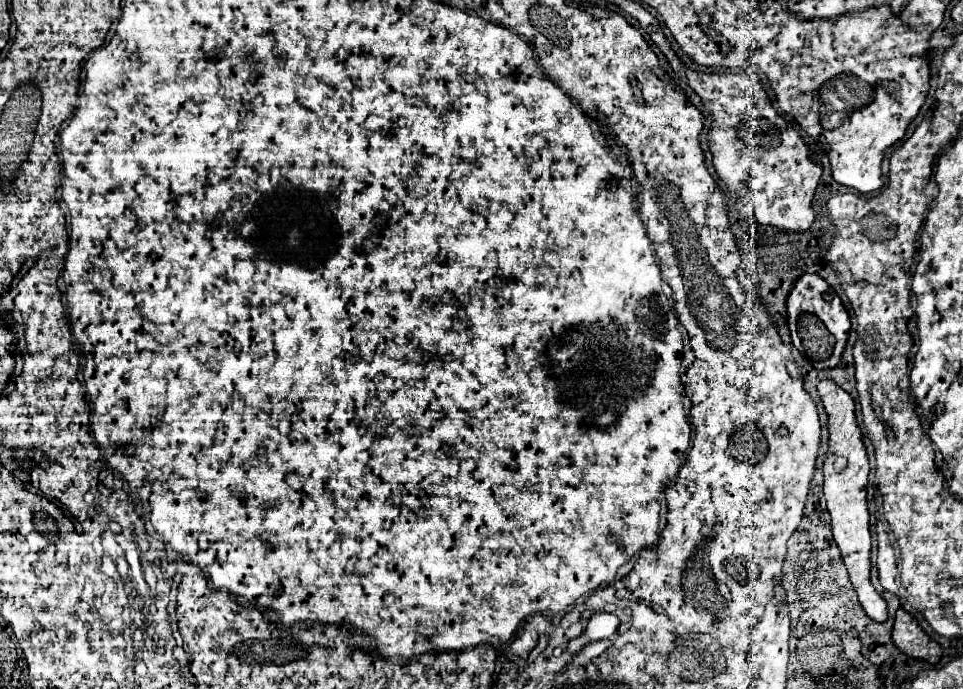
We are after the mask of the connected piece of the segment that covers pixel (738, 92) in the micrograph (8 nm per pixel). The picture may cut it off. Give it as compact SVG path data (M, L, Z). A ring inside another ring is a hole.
M753 72L711 76L705 78L703 86L695 86L695 92L713 116L707 142L715 172L741 200L741 215L754 217L760 225L797 232L809 230L815 220L811 200L821 178L821 166L813 160L797 130L787 126L773 110L759 76Z

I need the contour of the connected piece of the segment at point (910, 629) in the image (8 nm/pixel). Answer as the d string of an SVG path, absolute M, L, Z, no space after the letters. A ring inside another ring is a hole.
M897 610L895 614L891 638L893 638L893 644L907 656L929 660L929 662L941 660L941 646L929 640L929 636L921 630L917 620L905 610Z

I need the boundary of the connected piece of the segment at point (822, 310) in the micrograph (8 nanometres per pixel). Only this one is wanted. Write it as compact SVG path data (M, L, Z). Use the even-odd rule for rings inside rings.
M801 274L801 276L795 280L795 284L793 284L793 288L791 288L789 296L787 296L787 324L789 324L791 340L793 340L795 348L801 352L801 356L805 356L805 358L813 364L813 368L823 370L823 368L833 368L833 366L839 364L841 352L843 352L845 342L847 342L847 336L845 336L845 334L849 332L851 322L849 322L849 314L847 314L847 310L845 310L845 306L843 306L843 302L841 302L841 298L835 294L835 290L833 290L819 274ZM797 312L815 312L815 316L817 316L821 322L825 322L825 326L829 328L829 334L833 336L835 344L833 344L831 354L829 354L825 360L813 360L813 358L805 352L805 348L801 348L801 340L799 340L799 336L797 336L797 322L795 322L795 320L797 320Z

